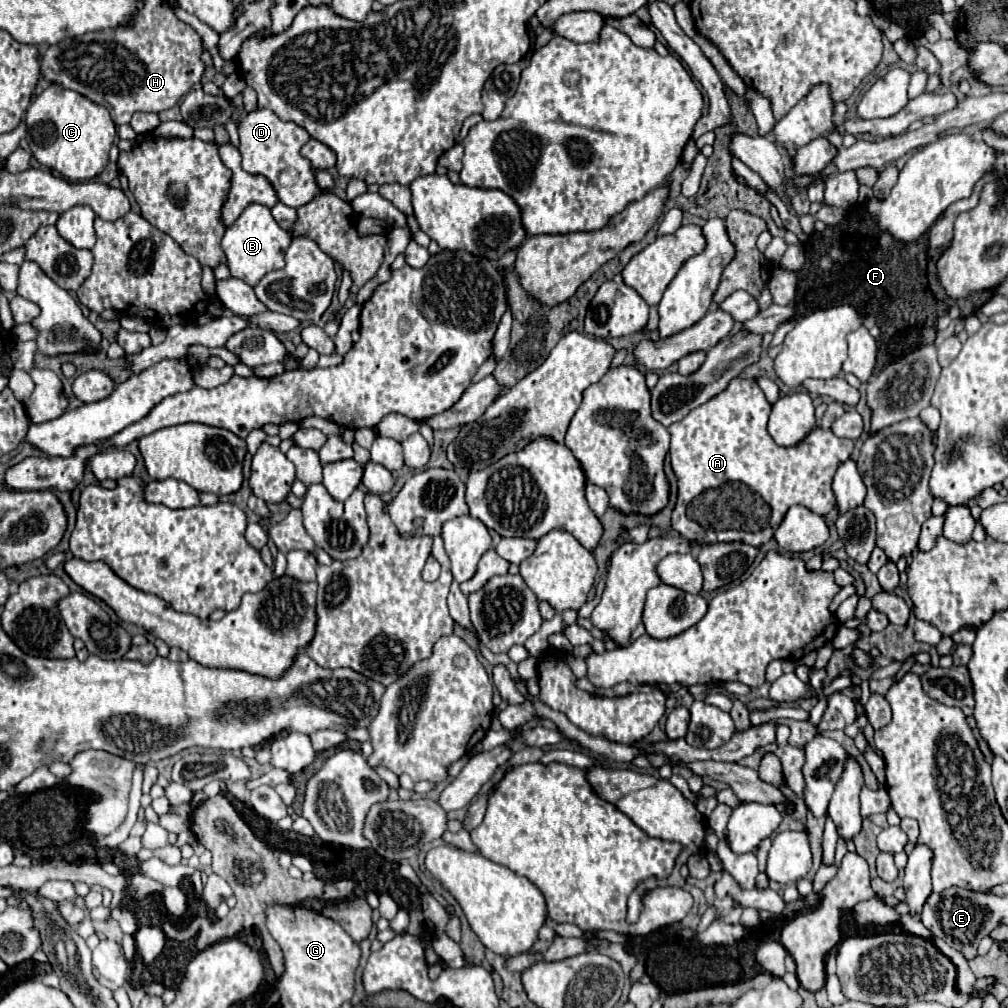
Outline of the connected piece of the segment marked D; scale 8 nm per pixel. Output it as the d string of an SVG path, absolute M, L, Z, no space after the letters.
M265 108L253 110L239 120L239 152L243 156L243 170L253 176L267 178L279 202L291 208L299 208L319 194L311 162L299 154L301 146L307 144L309 140L311 136L307 134L305 128L297 126L291 120L285 122Z

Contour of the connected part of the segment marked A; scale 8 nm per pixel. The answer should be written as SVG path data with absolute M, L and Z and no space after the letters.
M733 378L721 394L713 396L699 408L691 410L683 420L669 426L671 466L679 486L679 498L673 510L673 528L681 536L699 546L737 540L751 546L761 546L773 538L789 506L803 504L821 516L835 508L835 500L829 500L831 482L839 464L851 458L853 440L837 438L833 432L821 432L821 428L815 428L799 446L781 448L767 430L771 409L772 405L759 388L757 380Z

